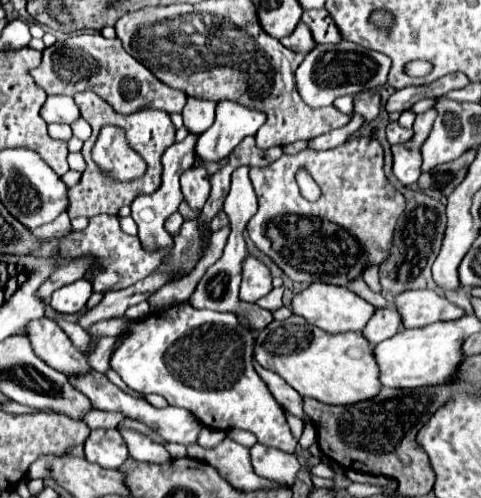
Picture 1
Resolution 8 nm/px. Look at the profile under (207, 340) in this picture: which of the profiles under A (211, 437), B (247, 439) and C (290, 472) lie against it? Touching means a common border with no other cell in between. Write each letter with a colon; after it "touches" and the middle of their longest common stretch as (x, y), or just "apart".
A: touches (213, 427)
B: touches (245, 430)
C: touches (275, 447)

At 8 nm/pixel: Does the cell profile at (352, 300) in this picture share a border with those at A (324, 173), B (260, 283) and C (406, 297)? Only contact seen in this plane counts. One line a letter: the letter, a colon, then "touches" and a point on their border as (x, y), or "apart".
A: touches (328, 283)
B: apart
C: apart

